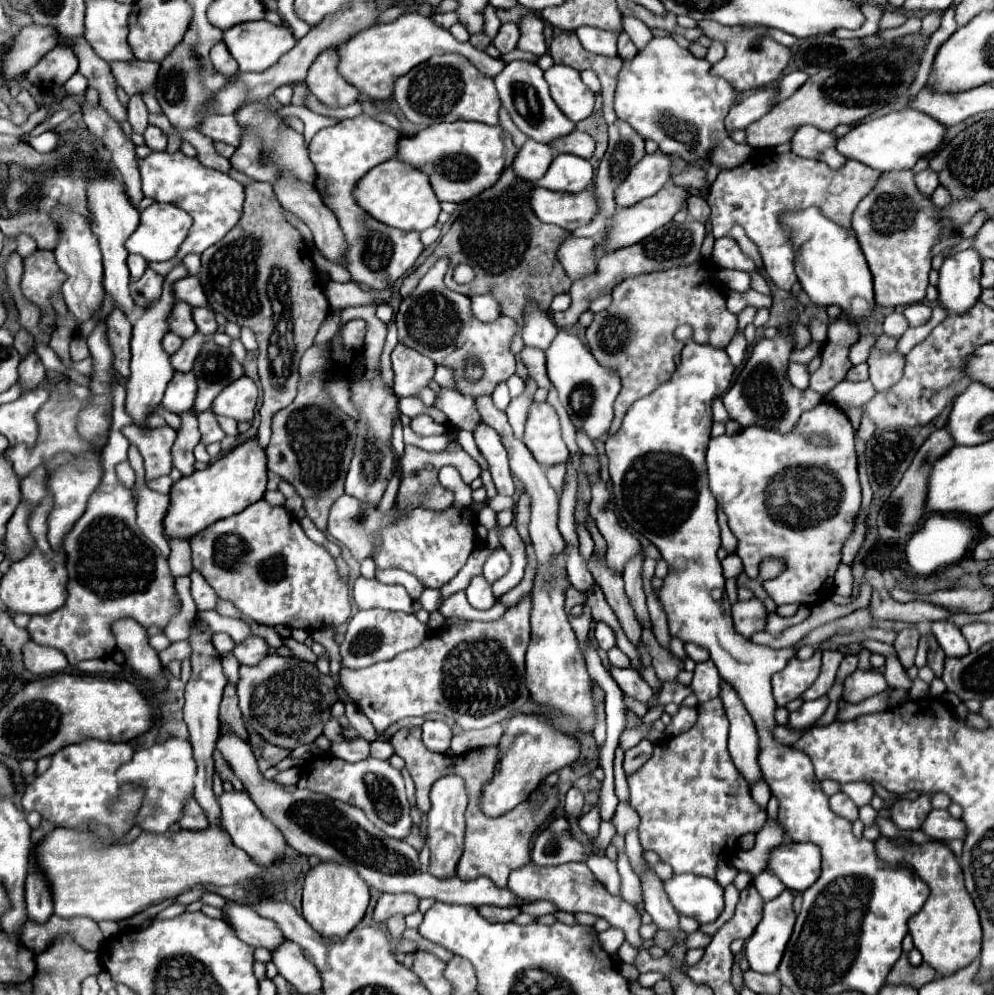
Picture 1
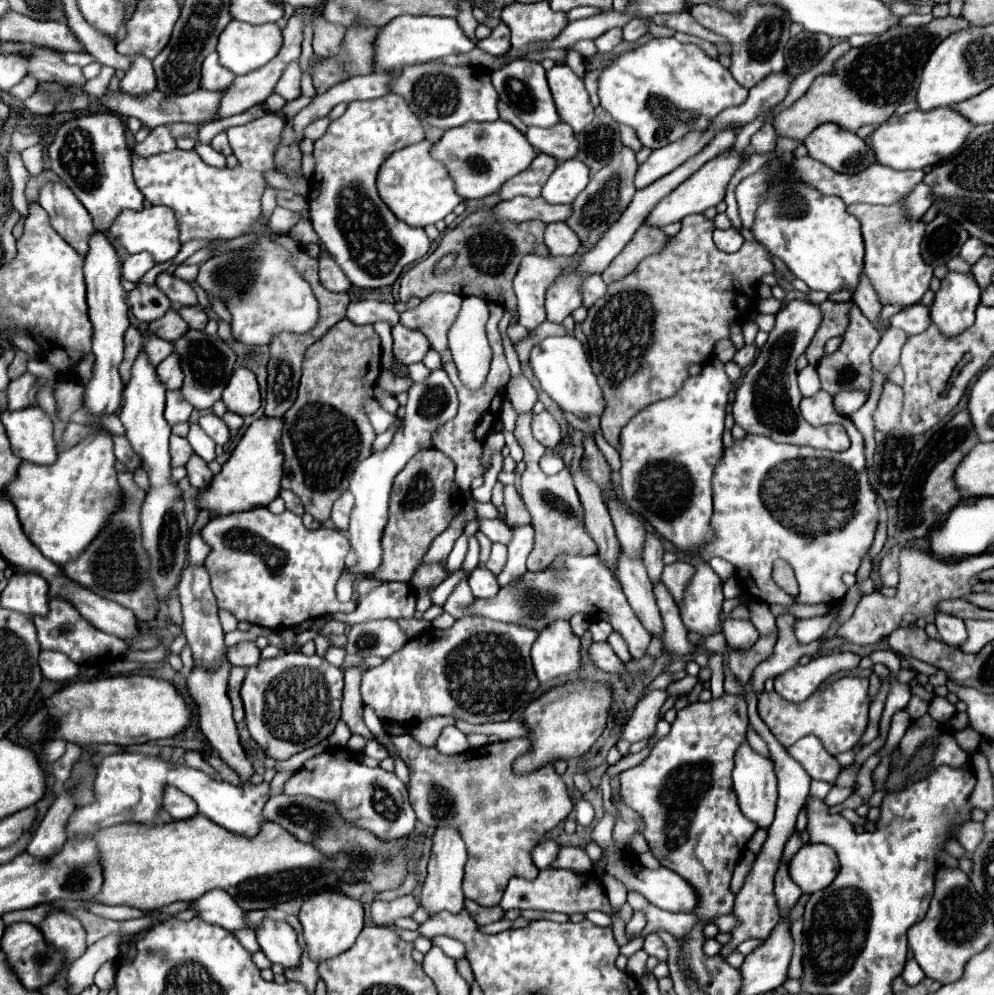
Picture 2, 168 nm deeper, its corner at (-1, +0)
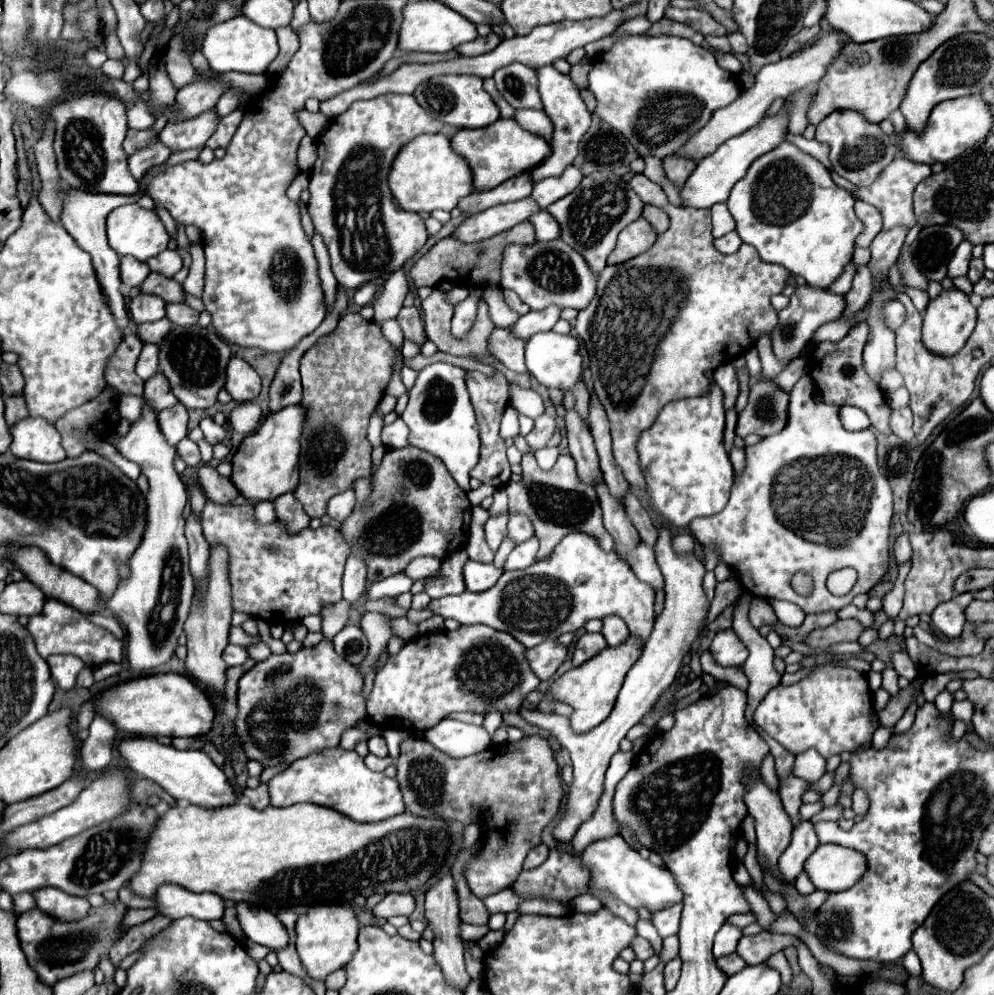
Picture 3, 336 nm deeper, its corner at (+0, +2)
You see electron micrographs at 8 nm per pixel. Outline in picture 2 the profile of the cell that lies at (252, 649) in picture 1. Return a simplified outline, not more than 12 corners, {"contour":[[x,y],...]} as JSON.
{"contour":[[240,642],[226,654],[232,666],[256,666],[260,650]]}

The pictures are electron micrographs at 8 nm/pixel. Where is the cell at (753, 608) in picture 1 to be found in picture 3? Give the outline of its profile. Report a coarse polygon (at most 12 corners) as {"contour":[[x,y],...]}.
{"contour":[[733,630],[717,632],[709,650],[719,666],[741,666],[747,648]]}

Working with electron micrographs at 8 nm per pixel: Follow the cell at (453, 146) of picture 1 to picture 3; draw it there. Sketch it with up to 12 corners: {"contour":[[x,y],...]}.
{"contour":[[513,118],[459,130],[451,146],[469,162],[475,190],[529,172],[547,140]]}

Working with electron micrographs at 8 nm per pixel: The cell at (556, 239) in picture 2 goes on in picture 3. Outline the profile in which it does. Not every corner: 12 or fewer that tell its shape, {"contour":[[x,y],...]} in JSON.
{"contour":[[535,212],[529,222],[535,238],[555,240],[561,236],[559,224],[549,212]]}

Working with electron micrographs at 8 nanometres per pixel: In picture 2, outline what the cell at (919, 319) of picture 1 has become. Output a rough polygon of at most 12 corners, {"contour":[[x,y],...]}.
{"contour":[[924,304],[902,308],[890,324],[906,334],[920,334],[930,326]]}

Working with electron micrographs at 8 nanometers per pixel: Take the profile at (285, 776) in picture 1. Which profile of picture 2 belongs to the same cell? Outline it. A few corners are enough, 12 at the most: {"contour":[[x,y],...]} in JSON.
{"contour":[[190,766],[170,784],[234,834],[258,834],[268,782],[232,786]]}

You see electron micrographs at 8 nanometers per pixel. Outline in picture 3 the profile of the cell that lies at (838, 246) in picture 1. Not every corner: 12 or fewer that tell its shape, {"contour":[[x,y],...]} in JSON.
{"contour":[[783,142],[727,206],[763,262],[829,288],[863,222]]}

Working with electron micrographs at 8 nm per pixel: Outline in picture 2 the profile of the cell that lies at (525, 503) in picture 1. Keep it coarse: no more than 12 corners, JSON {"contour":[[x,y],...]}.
{"contour":[[532,414],[514,436],[524,448],[520,496],[536,532],[528,570],[560,552],[596,554],[572,474],[546,476]]}

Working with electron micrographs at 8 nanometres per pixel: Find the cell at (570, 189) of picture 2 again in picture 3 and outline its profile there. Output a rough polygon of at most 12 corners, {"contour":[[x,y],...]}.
{"contour":[[567,166],[561,176],[533,186],[531,198],[545,210],[581,184],[581,170]]}

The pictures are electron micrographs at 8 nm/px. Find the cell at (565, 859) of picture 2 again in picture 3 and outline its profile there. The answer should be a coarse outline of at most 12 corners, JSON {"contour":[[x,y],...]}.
{"contour":[[551,850],[511,888],[523,896],[569,902],[587,892],[573,854]]}

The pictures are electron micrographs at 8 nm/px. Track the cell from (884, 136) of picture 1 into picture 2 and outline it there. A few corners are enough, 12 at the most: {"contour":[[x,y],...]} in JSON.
{"contour":[[952,108],[876,126],[868,146],[894,170],[934,166],[974,126]]}

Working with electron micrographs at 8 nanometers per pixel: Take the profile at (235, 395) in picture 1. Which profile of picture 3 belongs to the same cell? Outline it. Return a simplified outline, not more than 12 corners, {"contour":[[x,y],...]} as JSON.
{"contour":[[241,358],[227,366],[227,392],[237,402],[261,390],[259,374]]}

